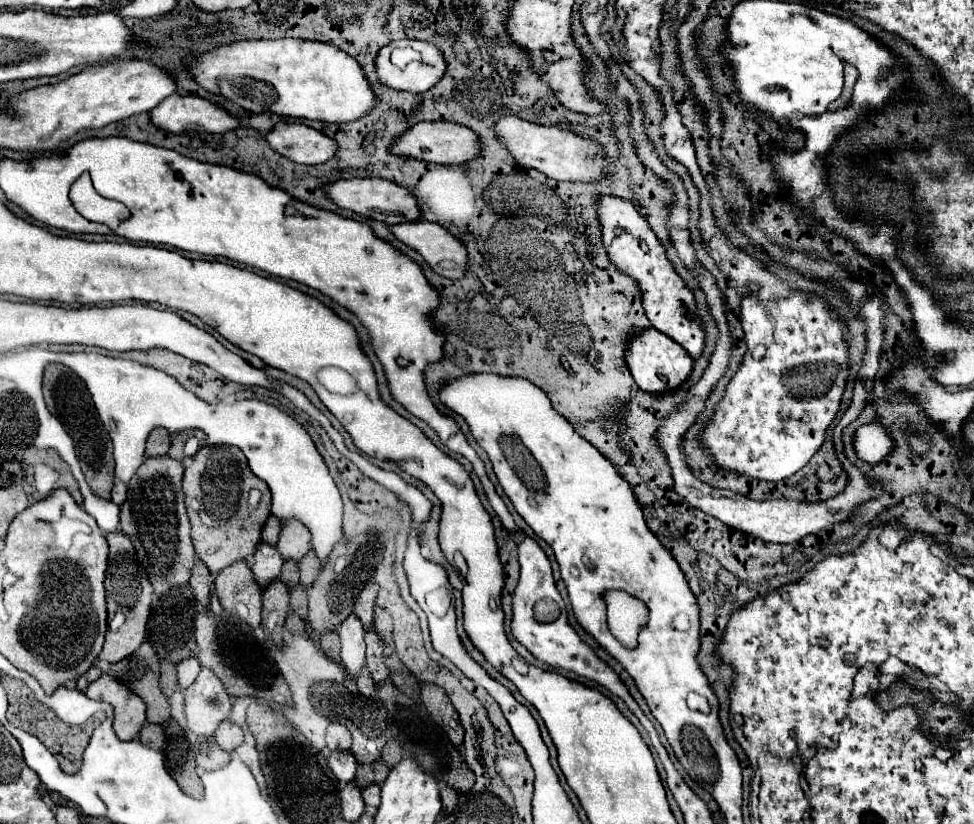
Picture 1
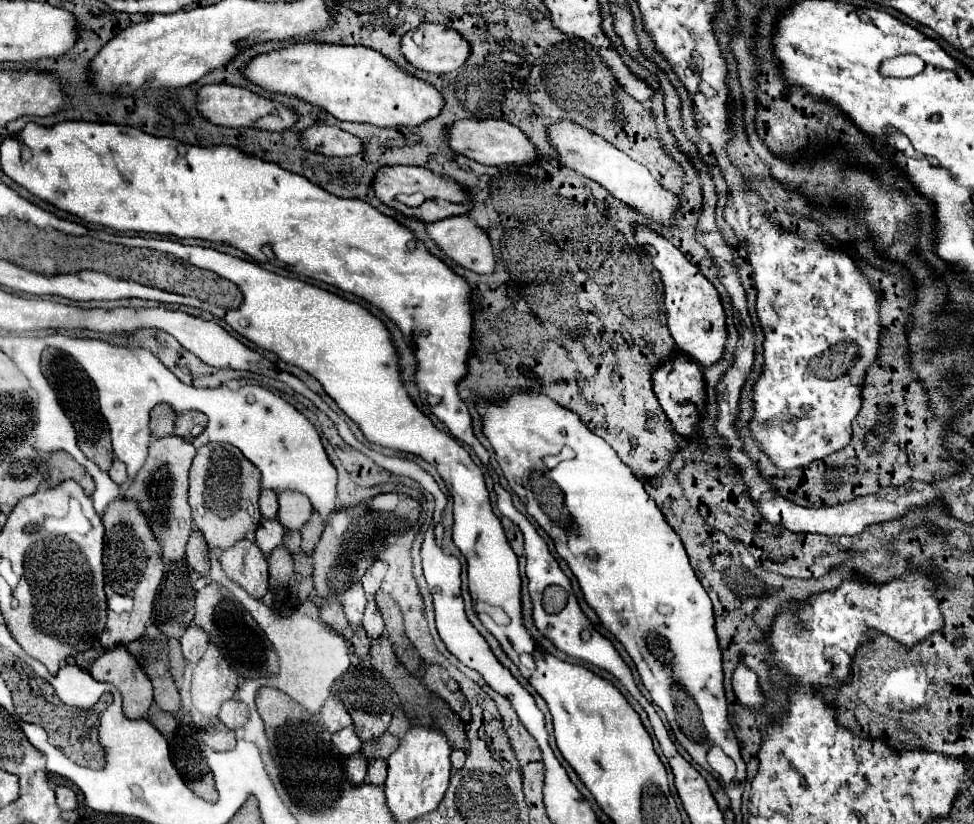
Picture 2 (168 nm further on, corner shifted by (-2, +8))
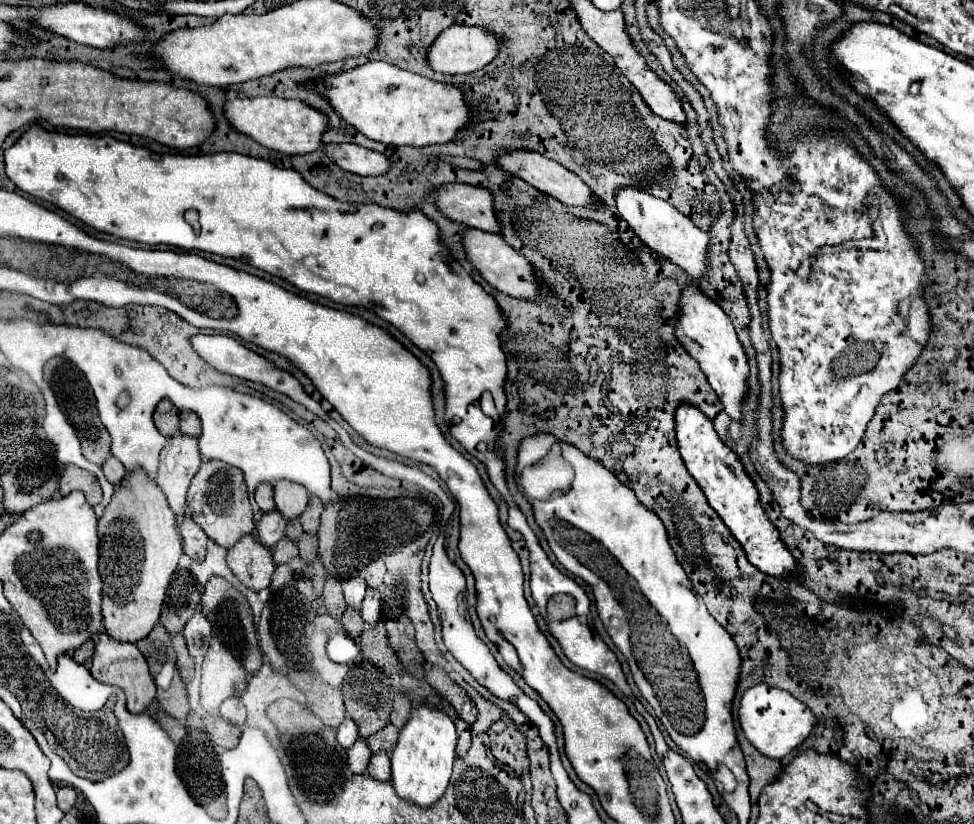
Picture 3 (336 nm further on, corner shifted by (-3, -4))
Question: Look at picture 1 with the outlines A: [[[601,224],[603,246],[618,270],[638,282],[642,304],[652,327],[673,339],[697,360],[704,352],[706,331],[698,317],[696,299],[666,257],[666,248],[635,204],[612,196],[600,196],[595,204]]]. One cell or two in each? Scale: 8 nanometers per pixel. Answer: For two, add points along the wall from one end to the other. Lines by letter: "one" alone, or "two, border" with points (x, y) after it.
A: one

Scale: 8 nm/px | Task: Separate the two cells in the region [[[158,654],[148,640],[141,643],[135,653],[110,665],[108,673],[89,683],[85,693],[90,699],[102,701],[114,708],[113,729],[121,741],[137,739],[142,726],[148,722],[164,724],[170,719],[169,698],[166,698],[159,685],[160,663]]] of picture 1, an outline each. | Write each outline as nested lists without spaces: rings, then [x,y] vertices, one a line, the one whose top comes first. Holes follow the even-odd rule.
[[[146,640],[135,653],[111,664],[108,671],[145,701],[147,722],[152,724],[164,724],[171,716],[169,698],[162,694],[159,685],[159,659],[152,644]]]
[[[103,673],[99,679],[89,683],[85,693],[90,699],[95,699],[96,701],[102,701],[112,705],[114,708],[113,729],[118,739],[121,741],[137,739],[140,730],[142,730],[142,726],[147,722],[147,706],[145,701],[142,700],[139,695],[130,691],[130,689],[124,686],[117,677],[113,677],[108,673]]]

